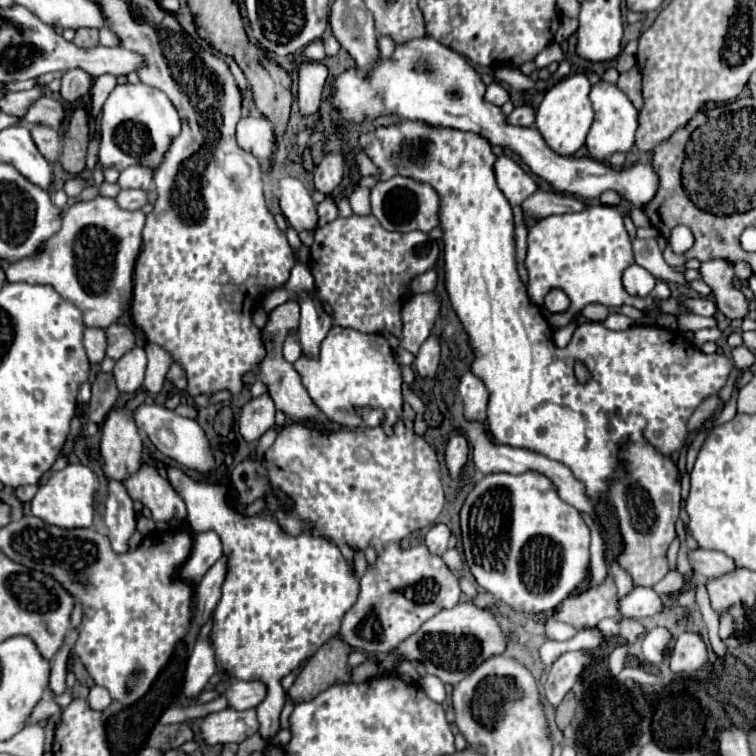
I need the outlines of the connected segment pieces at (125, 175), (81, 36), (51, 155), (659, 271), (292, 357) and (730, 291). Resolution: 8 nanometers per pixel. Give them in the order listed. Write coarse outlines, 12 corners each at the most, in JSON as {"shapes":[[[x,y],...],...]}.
{"shapes":[[[131,165],[119,175],[121,189],[151,189],[153,169]],[[79,29],[73,43],[95,47],[97,29]],[[35,125],[31,137],[39,153],[55,163],[61,135],[45,125]],[[633,239],[635,263],[661,281],[685,285],[665,263],[657,239]],[[291,331],[285,339],[283,351],[289,363],[301,355],[299,335]],[[725,259],[699,267],[717,309],[727,319],[747,315],[745,295],[733,287],[735,271]]]}

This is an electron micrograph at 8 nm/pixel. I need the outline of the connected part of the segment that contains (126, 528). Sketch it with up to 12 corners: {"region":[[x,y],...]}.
{"region":[[107,483],[105,523],[115,553],[135,533],[133,499]]}

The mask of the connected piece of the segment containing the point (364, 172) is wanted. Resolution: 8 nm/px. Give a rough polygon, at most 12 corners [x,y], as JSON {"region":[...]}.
{"region":[[357,155],[361,177],[379,177],[379,167],[365,155]]}

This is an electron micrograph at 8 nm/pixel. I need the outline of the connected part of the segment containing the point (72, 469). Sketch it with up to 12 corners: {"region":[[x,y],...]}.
{"region":[[69,463],[39,487],[31,513],[63,529],[91,527],[97,475]]}

